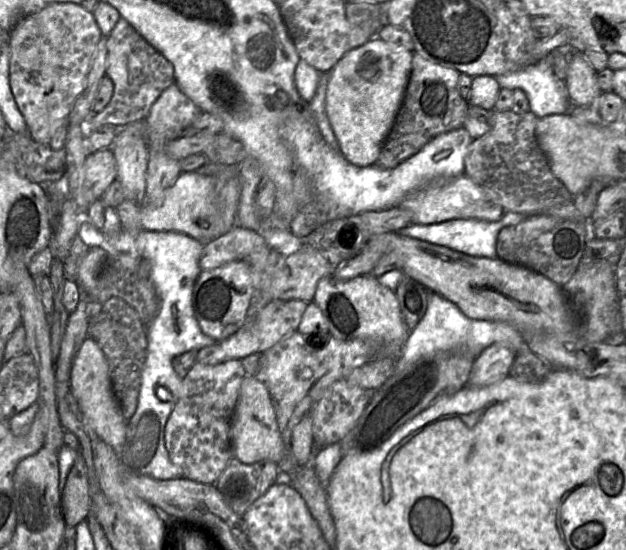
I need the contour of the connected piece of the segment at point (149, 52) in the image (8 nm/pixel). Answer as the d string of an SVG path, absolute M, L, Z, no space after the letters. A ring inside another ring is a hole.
M120 17L107 36L105 75L113 83L113 94L107 105L89 116L85 126L88 132L102 125L121 128L145 119L161 93L175 82L173 65L149 44L127 20Z

